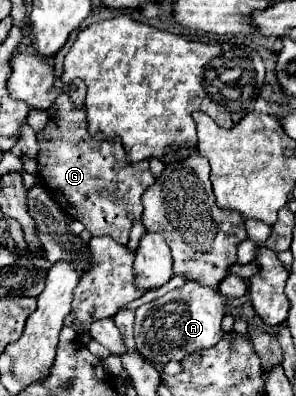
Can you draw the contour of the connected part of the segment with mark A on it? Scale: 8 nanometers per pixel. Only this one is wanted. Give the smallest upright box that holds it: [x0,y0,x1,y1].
[134,283,224,363]

